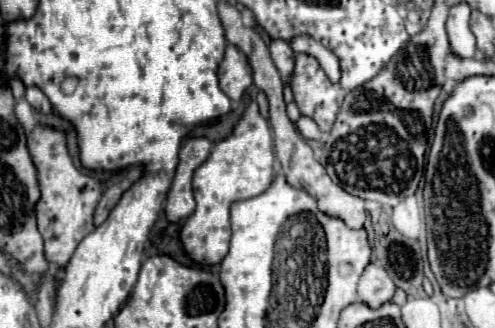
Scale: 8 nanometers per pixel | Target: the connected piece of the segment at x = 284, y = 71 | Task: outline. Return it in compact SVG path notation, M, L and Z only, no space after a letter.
M272 41L270 43L270 55L272 55L272 61L276 65L276 69L280 71L280 77L282 77L282 83L284 85L290 85L290 79L292 79L292 73L294 73L294 65L296 65L296 59L294 59L294 53L290 49L290 45L286 41Z

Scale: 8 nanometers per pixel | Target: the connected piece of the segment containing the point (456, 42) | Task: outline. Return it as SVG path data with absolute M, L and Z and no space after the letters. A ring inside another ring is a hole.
M458 3L448 11L446 31L450 39L450 49L456 57L474 57L476 53L476 39L468 27L470 7L468 3Z

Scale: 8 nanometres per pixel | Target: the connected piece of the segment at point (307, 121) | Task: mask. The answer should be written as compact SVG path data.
M302 115L302 117L296 121L296 127L300 129L300 133L302 133L306 139L320 139L320 129L318 129L318 125L316 125L310 117L306 117L306 115Z

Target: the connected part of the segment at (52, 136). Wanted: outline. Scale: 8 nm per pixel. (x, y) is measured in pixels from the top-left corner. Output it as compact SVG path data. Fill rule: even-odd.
M38 123L28 135L26 135L26 147L32 155L32 163L38 173L40 183L40 199L34 207L38 231L44 237L44 251L48 263L58 265L64 269L78 247L78 243L94 231L94 211L96 205L104 193L106 181L96 179L72 163L72 157L66 147L66 131L50 125Z

